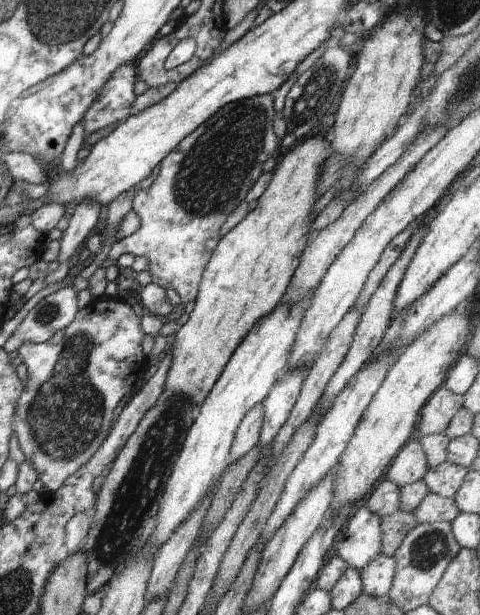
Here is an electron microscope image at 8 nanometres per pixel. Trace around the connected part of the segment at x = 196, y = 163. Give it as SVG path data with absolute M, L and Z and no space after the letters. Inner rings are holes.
M266 94L224 105L208 121L203 121L161 161L160 172L152 185L148 189L138 189L132 199L132 209L140 217L140 229L116 241L108 253L108 261L117 261L124 253L146 257L153 284L165 290L174 289L180 295L182 305L195 301L204 268L220 241L224 221L246 199L246 193L263 174L264 162L281 153L272 126L274 114L273 94Z

